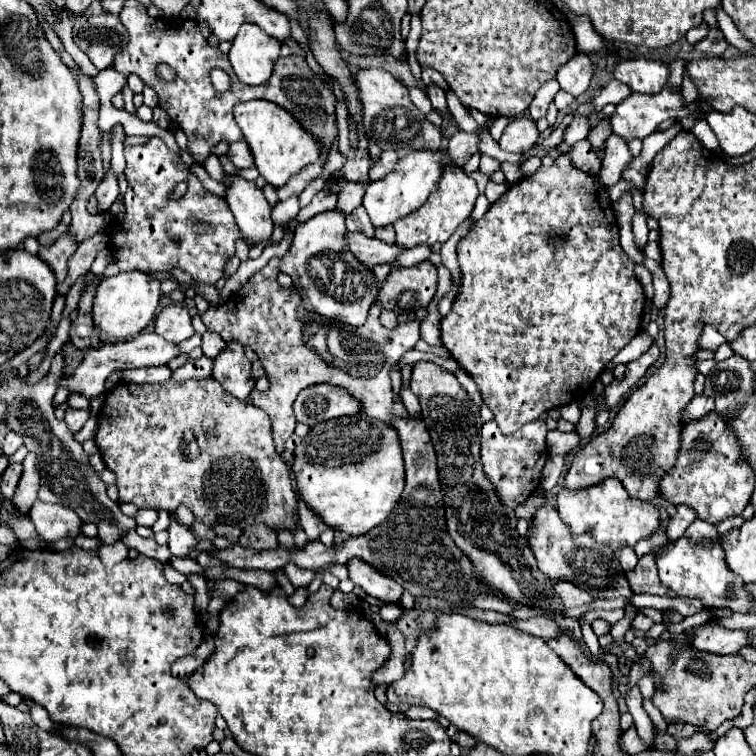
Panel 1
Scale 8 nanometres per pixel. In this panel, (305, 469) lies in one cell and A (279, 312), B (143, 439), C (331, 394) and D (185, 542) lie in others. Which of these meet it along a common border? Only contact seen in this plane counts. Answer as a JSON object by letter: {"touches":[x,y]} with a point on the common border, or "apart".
{"A":{"touches":[375,419]},"B":{"touches":[292,481]},"C":{"touches":[335,417]},"D":"apart"}

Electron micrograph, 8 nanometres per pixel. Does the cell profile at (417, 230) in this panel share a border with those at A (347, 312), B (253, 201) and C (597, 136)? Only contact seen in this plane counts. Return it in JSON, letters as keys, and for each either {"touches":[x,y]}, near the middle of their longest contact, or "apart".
{"A":"apart","B":"apart","C":"apart"}

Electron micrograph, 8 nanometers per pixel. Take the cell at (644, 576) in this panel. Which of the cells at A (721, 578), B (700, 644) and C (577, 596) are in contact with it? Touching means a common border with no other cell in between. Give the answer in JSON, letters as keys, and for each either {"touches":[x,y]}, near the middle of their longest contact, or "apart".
{"A":{"touches":[658,574]},"B":"apart","C":"apart"}

